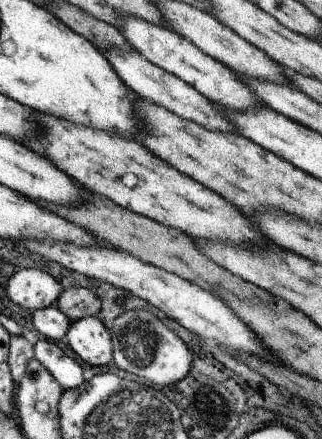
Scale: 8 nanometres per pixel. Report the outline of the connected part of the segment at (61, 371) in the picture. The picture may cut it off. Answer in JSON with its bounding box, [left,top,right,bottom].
[33,337,84,390]

